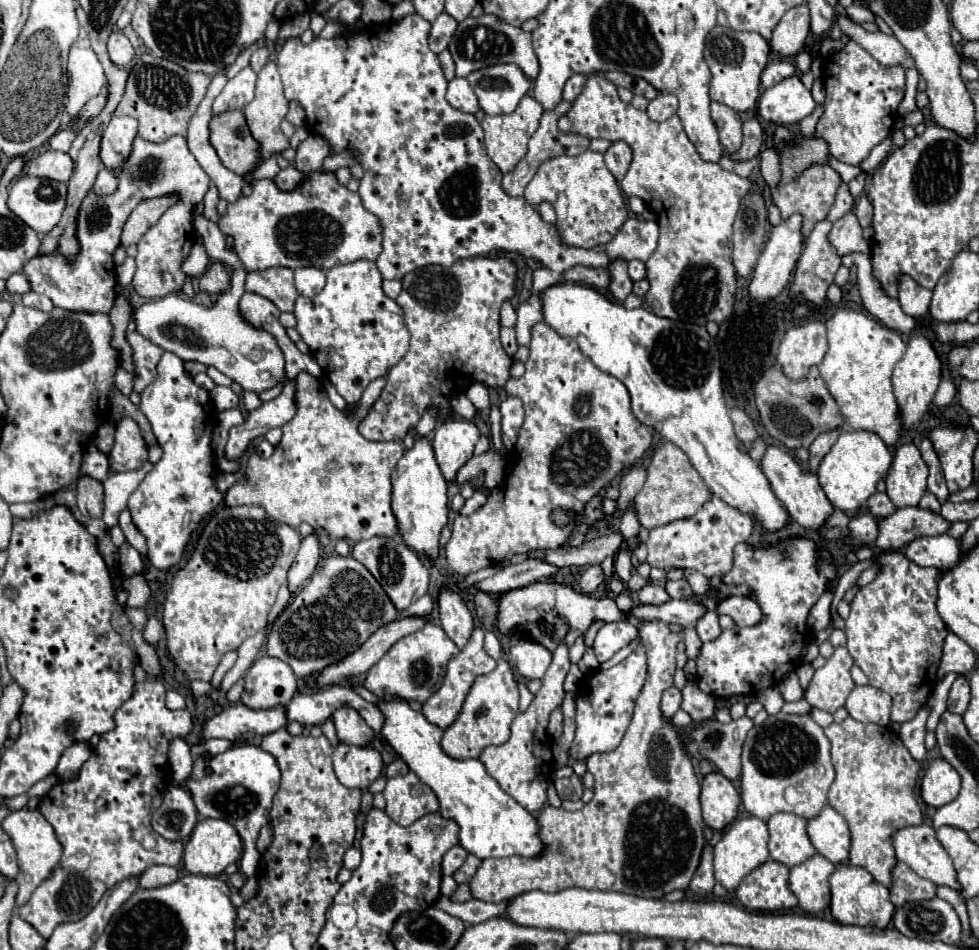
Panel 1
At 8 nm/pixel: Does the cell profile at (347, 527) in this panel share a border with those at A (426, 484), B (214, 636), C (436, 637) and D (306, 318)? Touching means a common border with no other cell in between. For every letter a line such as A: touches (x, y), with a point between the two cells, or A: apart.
A: touches (392, 493)
B: touches (265, 511)
C: apart
D: touches (366, 387)

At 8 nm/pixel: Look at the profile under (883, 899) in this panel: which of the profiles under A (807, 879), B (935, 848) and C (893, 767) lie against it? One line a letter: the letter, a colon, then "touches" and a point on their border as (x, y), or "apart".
A: touches (829, 886)
B: apart
C: touches (869, 873)

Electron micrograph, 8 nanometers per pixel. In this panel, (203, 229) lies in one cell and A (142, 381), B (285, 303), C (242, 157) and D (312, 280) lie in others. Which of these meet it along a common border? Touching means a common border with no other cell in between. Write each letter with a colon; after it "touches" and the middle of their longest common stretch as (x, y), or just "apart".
A: touches (145, 336)
B: touches (244, 282)
C: apart
D: apart

